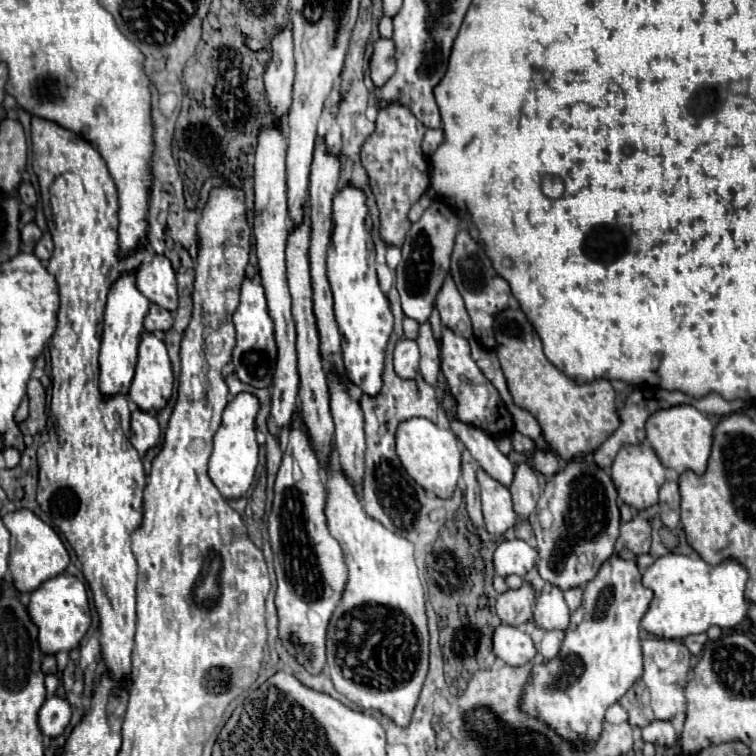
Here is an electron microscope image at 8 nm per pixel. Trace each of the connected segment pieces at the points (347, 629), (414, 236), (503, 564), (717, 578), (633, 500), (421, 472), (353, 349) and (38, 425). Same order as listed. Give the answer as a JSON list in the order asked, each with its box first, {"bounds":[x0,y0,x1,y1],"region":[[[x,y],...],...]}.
[{"bounds":[326,471,428,727],"region":[[[326,471],[326,517],[332,537],[340,543],[344,561],[348,567],[348,583],[340,605],[336,607],[328,625],[328,671],[338,693],[346,695],[354,705],[362,709],[374,709],[390,717],[398,727],[408,727],[422,683],[428,673],[428,627],[424,589],[418,579],[418,567],[414,561],[414,545],[384,529],[382,523],[368,517],[352,483],[334,471]]]},{"bounds":[396,201,462,323],"region":[[[432,201],[432,205],[424,211],[422,219],[412,223],[408,237],[402,245],[402,261],[396,267],[396,289],[400,293],[400,303],[406,317],[412,317],[418,323],[428,321],[436,295],[444,279],[448,277],[450,255],[454,249],[456,233],[460,229],[462,229],[462,221],[442,201]]]},{"bounds":[494,539,538,577],"region":[[[506,539],[494,551],[494,571],[500,577],[506,575],[520,575],[524,577],[536,565],[538,553],[526,541],[520,539]]]},{"bounds":[640,553,750,639],"region":[[[668,553],[658,557],[644,573],[642,585],[648,587],[654,597],[640,627],[654,637],[684,639],[694,633],[706,633],[708,627],[716,625],[720,629],[736,627],[750,607],[744,597],[748,581],[748,571],[738,561],[724,561],[716,567],[702,561],[700,555],[676,555]]]},{"bounds":[610,441,666,511],"region":[[[644,441],[640,445],[622,447],[612,463],[612,469],[610,469],[610,477],[616,485],[618,499],[638,511],[644,511],[658,503],[658,491],[664,483],[664,475],[666,475],[666,467],[660,463],[660,459],[656,457],[656,453],[648,441]]]},{"bounds":[396,409,460,497],"region":[[[439,409],[438,420],[430,421],[424,417],[414,417],[400,423],[396,429],[396,455],[400,463],[408,471],[408,475],[426,491],[432,491],[438,497],[452,497],[456,483],[460,479],[460,443],[449,426],[448,418],[442,409]]]},{"bounds":[328,187,392,397],"region":[[[344,187],[334,197],[332,211],[332,243],[328,249],[328,281],[334,293],[334,315],[338,329],[342,331],[346,343],[342,345],[342,359],[348,379],[360,387],[364,395],[376,397],[382,389],[384,371],[384,349],[392,333],[392,313],[390,305],[380,291],[378,277],[374,271],[374,243],[370,231],[364,227],[368,215],[364,193],[354,187]]]},{"bounds":[20,379,46,435],"region":[[[38,379],[28,381],[28,397],[30,397],[30,415],[20,423],[20,431],[28,435],[36,435],[46,425],[46,393]]]}]

